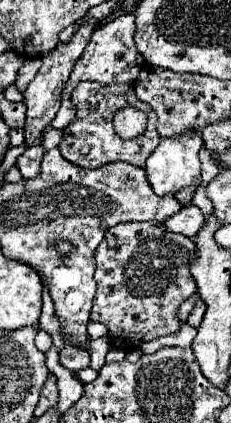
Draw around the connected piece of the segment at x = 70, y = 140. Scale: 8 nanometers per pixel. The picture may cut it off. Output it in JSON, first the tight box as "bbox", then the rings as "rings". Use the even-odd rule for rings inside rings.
{"bbox":[59,82,159,168],"rings":[[[83,82],[73,90],[71,100],[77,108],[77,118],[75,118],[75,122],[71,122],[63,130],[63,140],[59,144],[59,152],[63,154],[65,160],[69,160],[77,166],[83,166],[83,168],[97,168],[97,166],[103,166],[103,164],[115,162],[115,160],[129,162],[133,166],[143,168],[149,154],[159,146],[159,134],[155,130],[155,114],[147,114],[147,106],[135,98],[131,84],[101,86],[101,84],[95,84],[95,82]],[[125,106],[133,106],[135,110],[143,110],[147,114],[145,134],[141,134],[137,138],[123,140],[115,132],[113,116],[115,116],[117,110],[123,110]]]}

